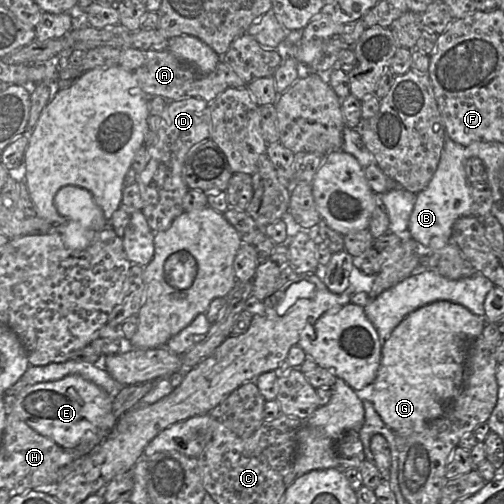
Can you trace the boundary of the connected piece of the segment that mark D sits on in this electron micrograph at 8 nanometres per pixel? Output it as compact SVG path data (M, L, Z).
M191 97L169 101L161 114L155 133L149 133L145 147L149 154L146 167L137 174L142 198L142 212L154 232L168 229L184 212L183 200L189 190L184 180L184 164L192 146L210 138L211 111L209 103L202 98Z

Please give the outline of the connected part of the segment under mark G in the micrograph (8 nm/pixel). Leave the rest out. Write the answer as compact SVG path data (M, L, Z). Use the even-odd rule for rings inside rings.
M432 301L409 313L382 343L380 366L372 383L372 395L368 399L384 424L396 436L408 437L443 415L447 404L461 390L468 348L481 335L485 324L485 318L473 314L460 304Z

